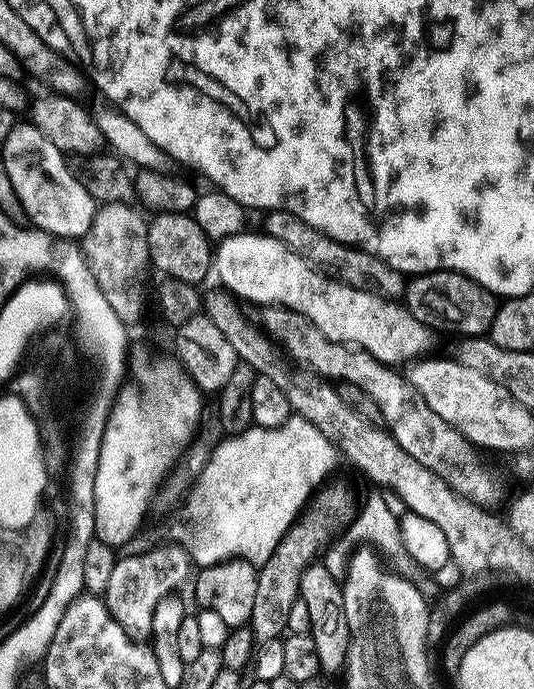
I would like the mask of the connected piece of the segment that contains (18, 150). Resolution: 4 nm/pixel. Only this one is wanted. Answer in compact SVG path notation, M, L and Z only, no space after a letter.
M17 122L2 145L2 158L6 162L6 174L10 174L10 183L14 185L14 191L18 194L29 221L39 231L47 232L53 238L59 238L59 236L76 236L78 238L83 235L82 212L89 211L88 213L91 213L93 211L93 198L74 178L74 174L68 168L65 153L60 152L58 146L54 146L54 142L50 142L50 138L46 138L30 122Z

